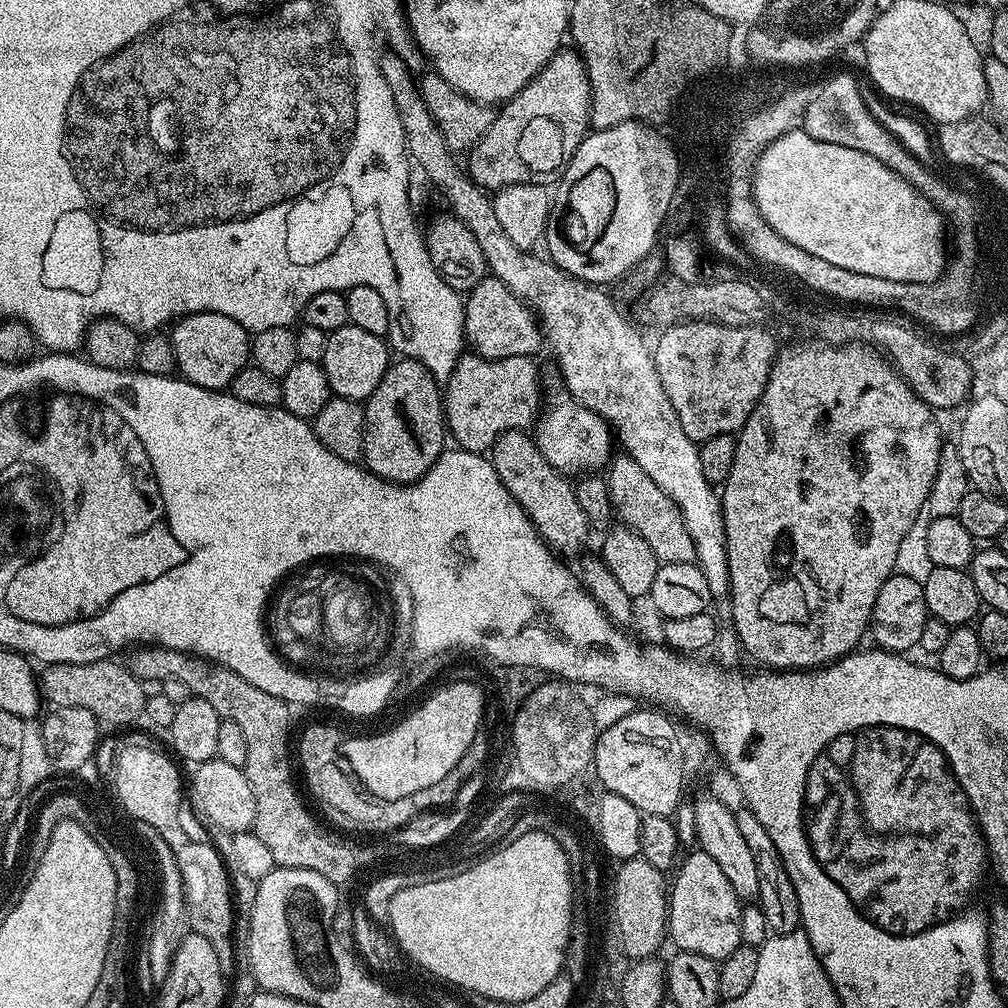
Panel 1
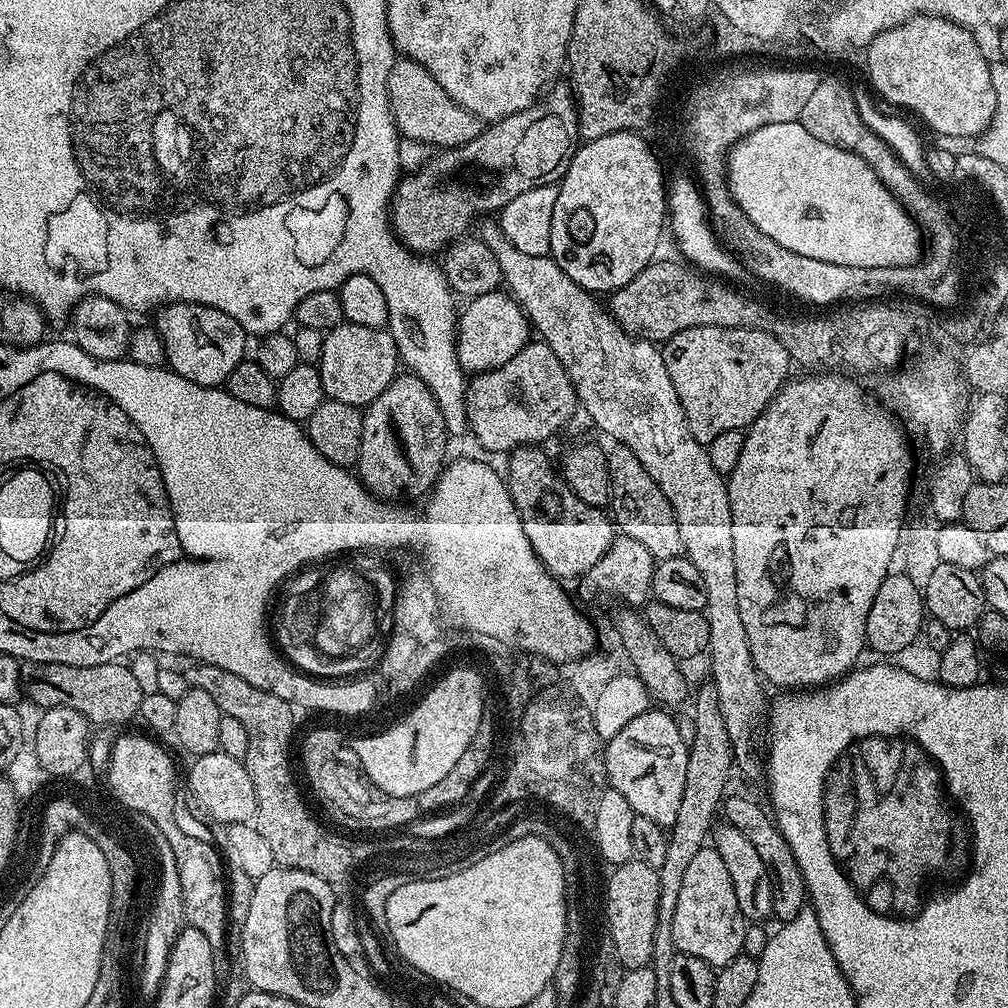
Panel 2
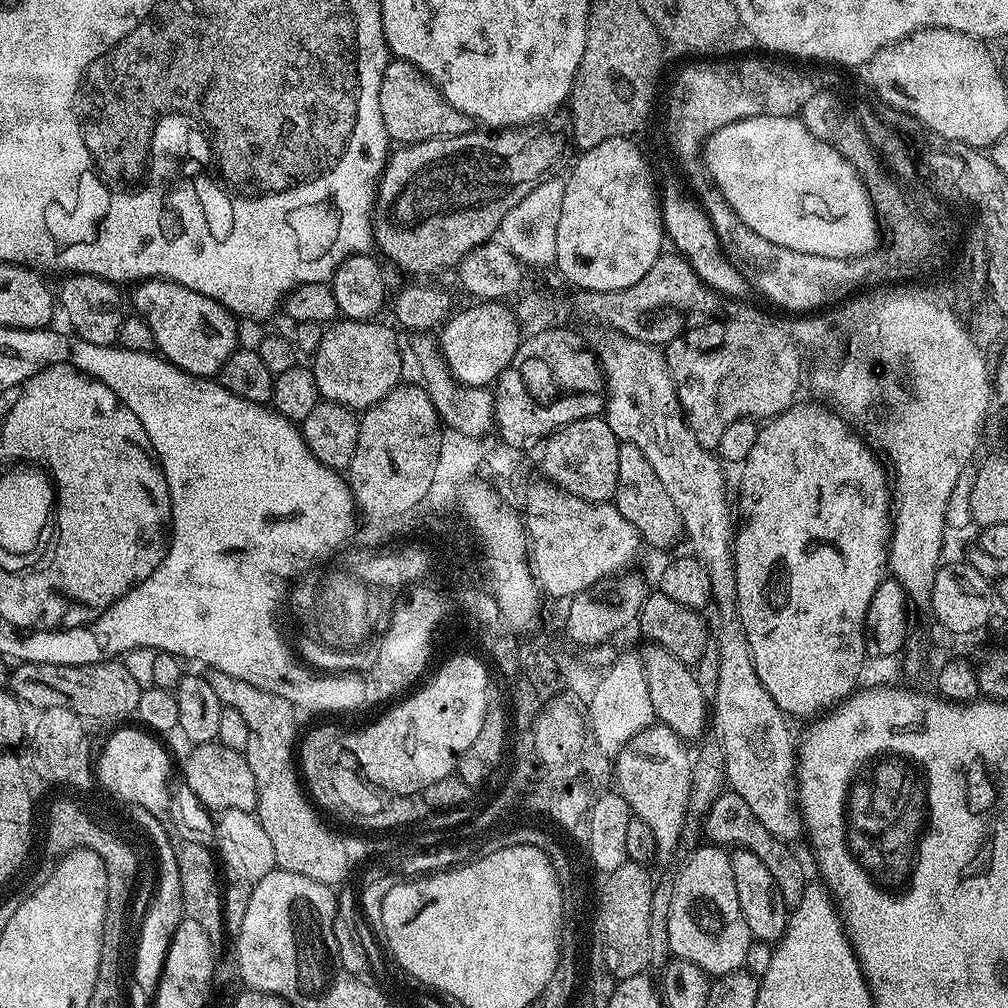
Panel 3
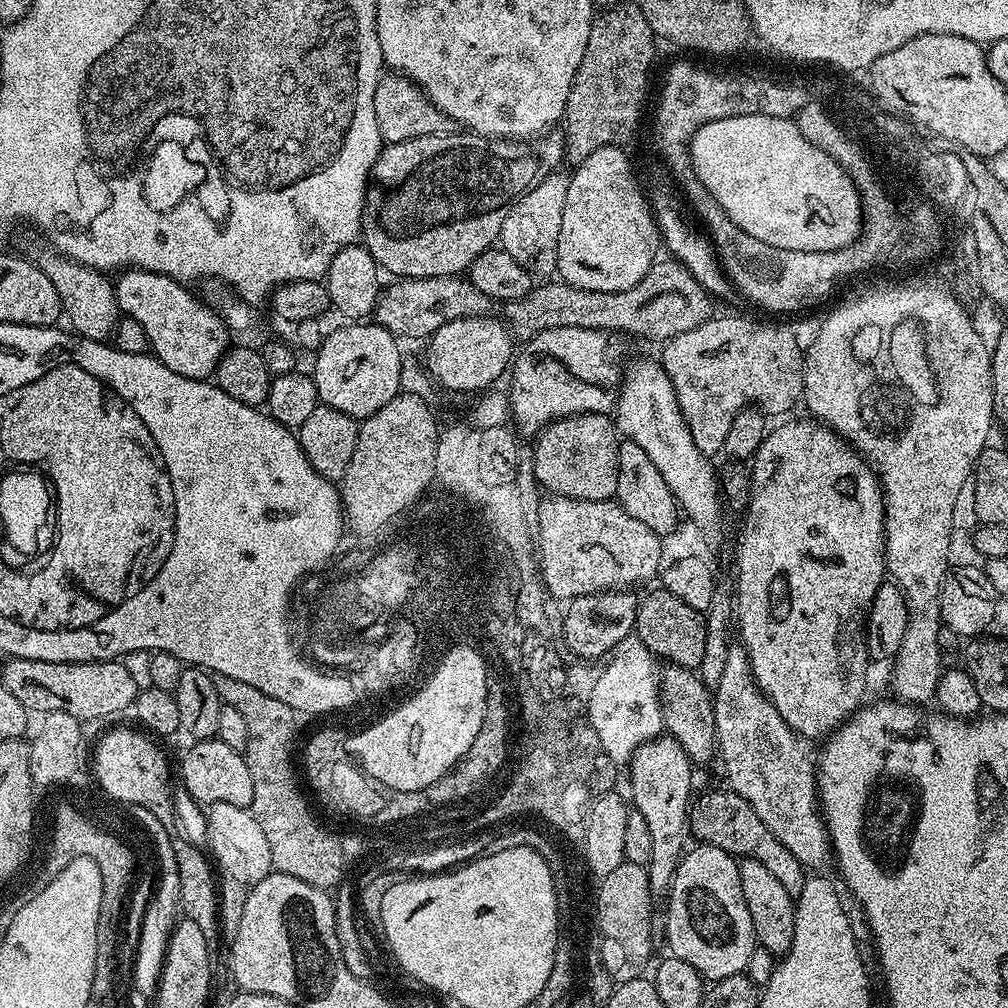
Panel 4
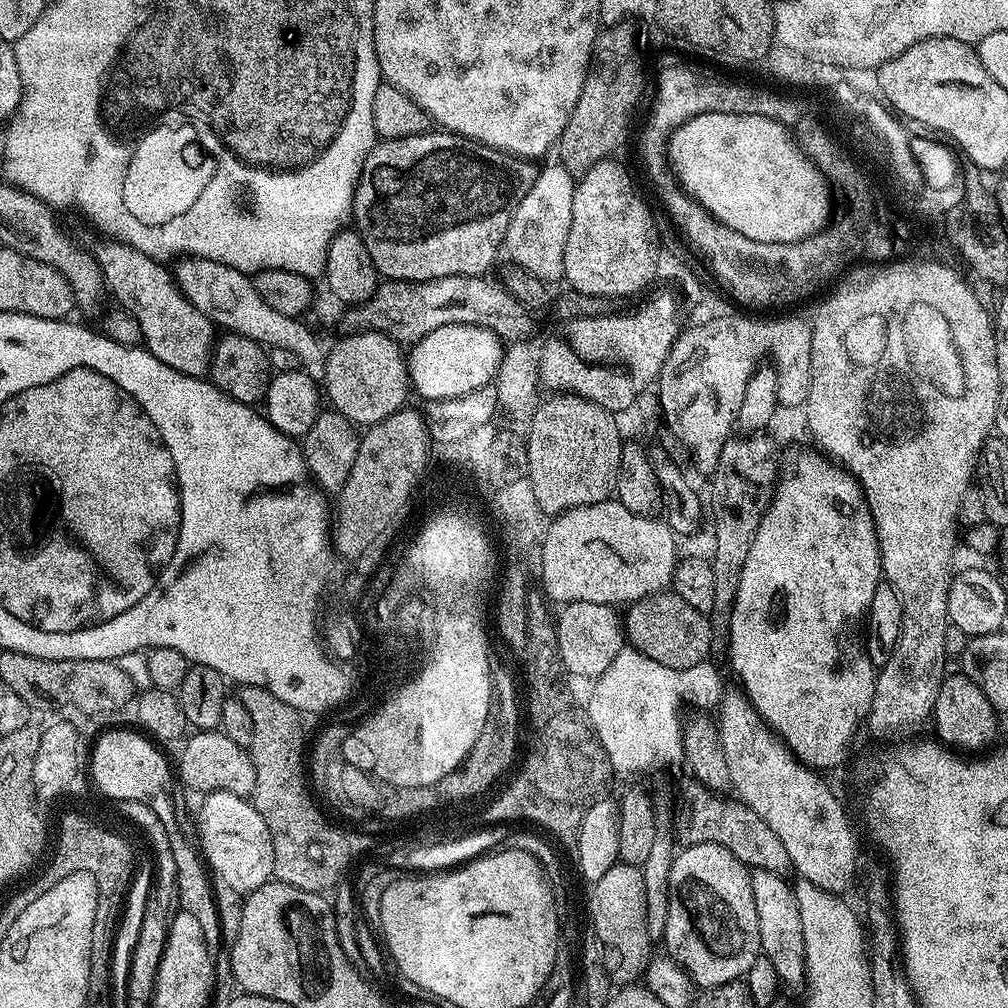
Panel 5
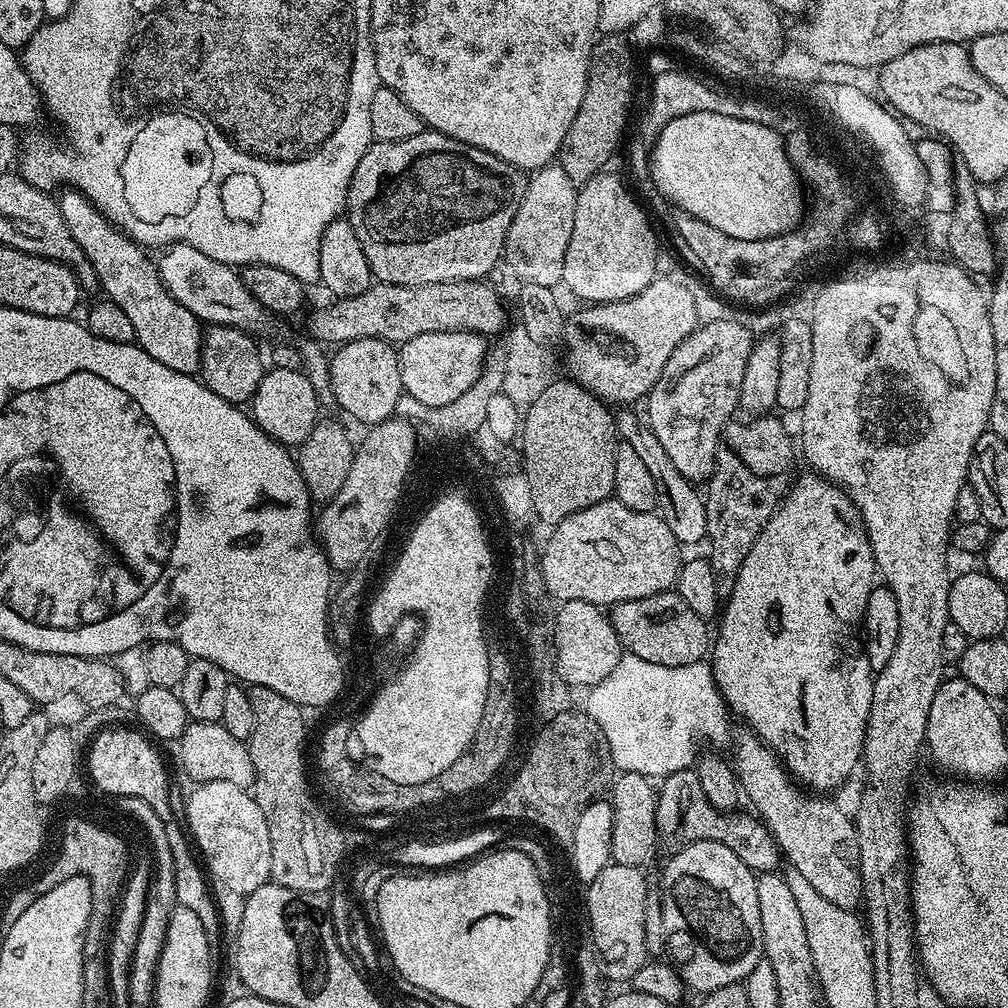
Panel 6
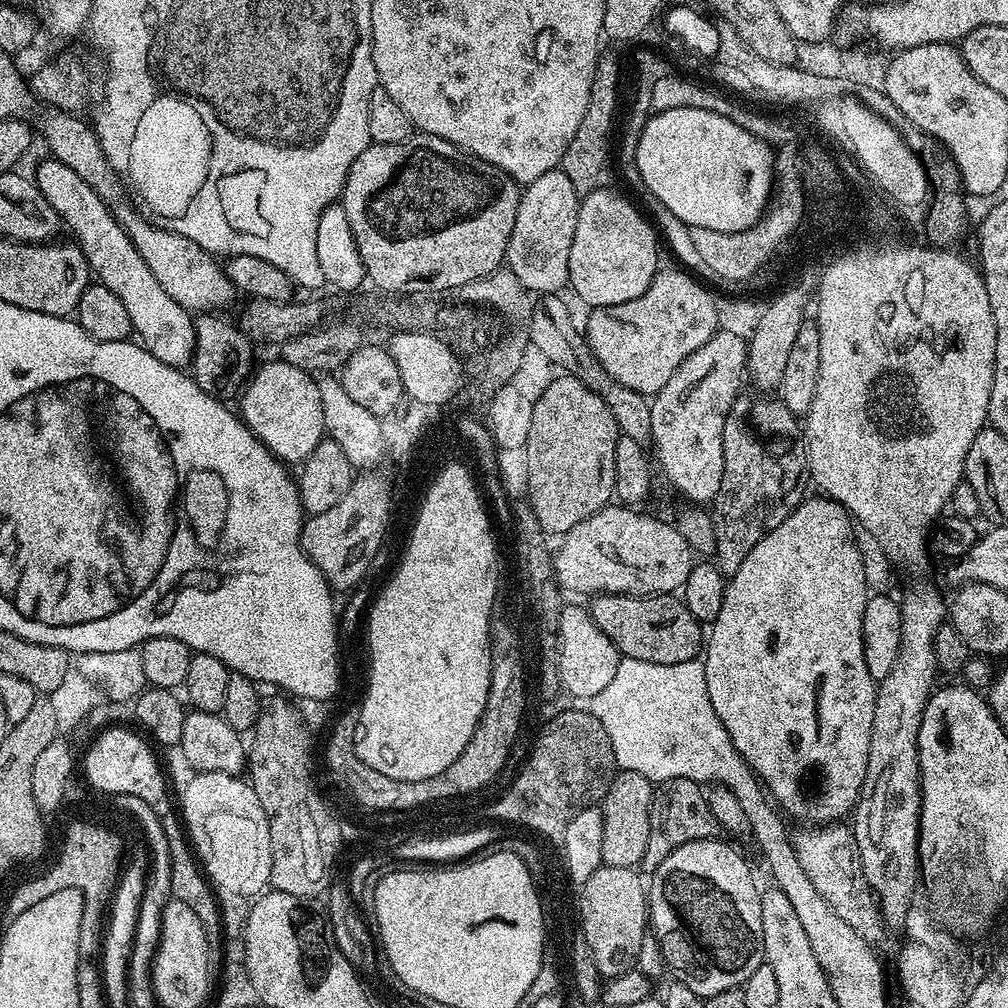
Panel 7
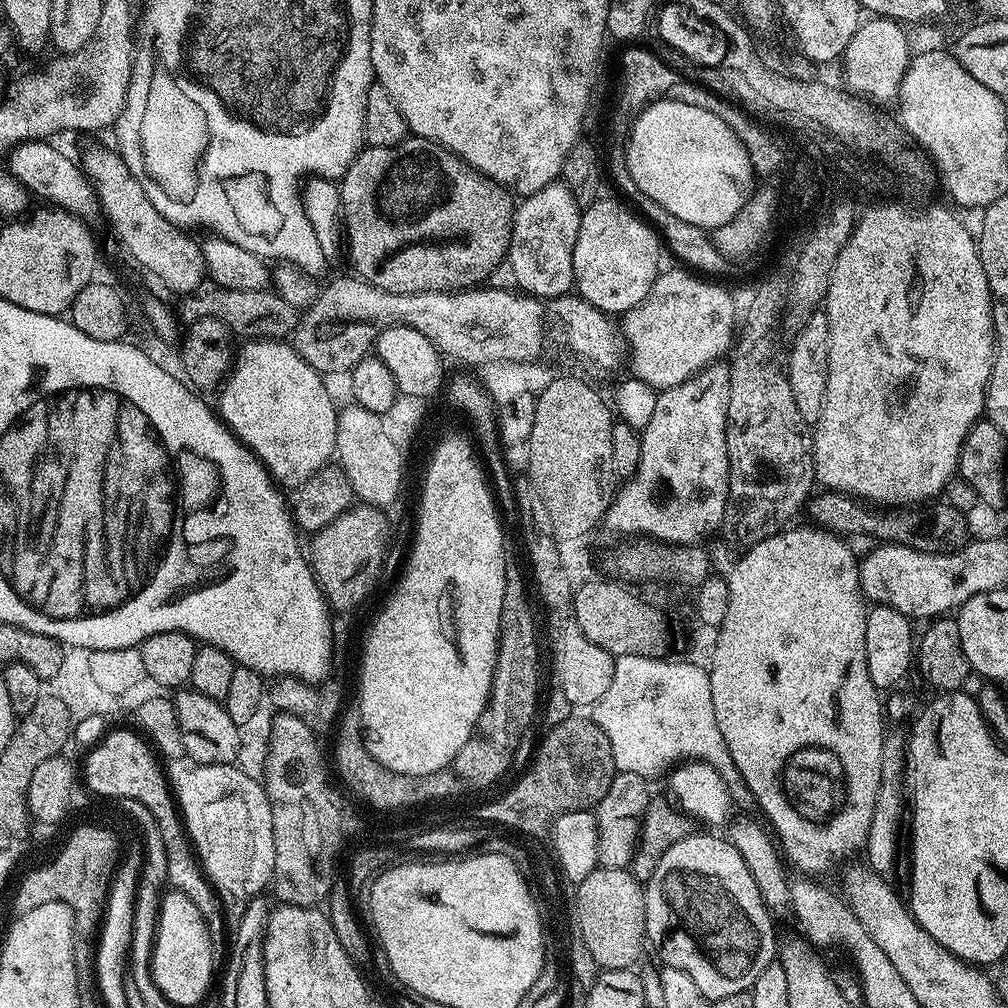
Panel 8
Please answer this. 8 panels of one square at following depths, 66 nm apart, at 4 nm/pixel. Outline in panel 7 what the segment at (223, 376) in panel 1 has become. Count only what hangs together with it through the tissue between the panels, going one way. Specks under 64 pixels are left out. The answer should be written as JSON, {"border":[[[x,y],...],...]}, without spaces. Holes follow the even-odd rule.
{"border":[[[47,159],[36,168],[36,185],[38,190],[42,190],[42,198],[46,198],[46,202],[50,202],[50,206],[54,206],[60,215],[63,227],[72,231],[71,239],[82,250],[91,275],[104,284],[106,290],[122,298],[126,311],[130,313],[133,333],[137,337],[140,335],[139,343],[147,352],[154,354],[154,358],[166,366],[187,369],[196,345],[193,313],[174,302],[174,298],[162,290],[158,278],[154,278],[150,266],[146,266],[142,254],[138,254],[134,242],[130,242],[112,211],[102,202],[102,198],[98,198],[98,194],[94,194],[90,182],[74,174],[74,170],[62,161]]]}

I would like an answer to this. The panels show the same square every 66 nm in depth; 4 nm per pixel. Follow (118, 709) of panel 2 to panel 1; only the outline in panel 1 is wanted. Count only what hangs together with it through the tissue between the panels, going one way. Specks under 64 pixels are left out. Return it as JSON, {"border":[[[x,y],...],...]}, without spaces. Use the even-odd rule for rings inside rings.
{"border":[[[109,658],[85,664],[50,664],[38,676],[40,695],[49,705],[65,708],[78,706],[78,710],[90,710],[101,725],[132,724],[144,714],[145,697],[141,681],[132,675],[127,667],[115,664]]]}

